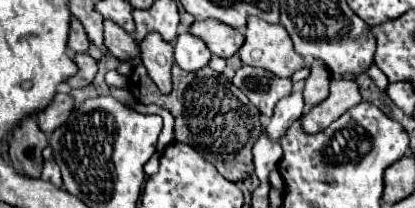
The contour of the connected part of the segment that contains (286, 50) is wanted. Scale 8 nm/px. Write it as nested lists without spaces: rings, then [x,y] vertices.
[[[248,19],[246,41],[238,53],[240,53],[242,63],[252,65],[252,67],[262,67],[262,69],[266,69],[274,75],[280,75],[280,77],[292,77],[294,71],[304,67],[304,59],[294,51],[292,39],[286,33],[286,29],[280,23],[272,25],[272,23],[266,23],[262,19]]]

